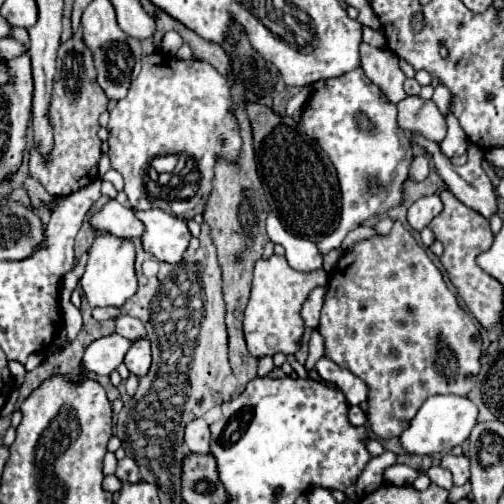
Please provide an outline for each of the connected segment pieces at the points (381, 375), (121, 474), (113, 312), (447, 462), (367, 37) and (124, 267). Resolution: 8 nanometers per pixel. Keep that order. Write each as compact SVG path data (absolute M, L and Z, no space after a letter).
M394 222L388 236L378 234L362 240L340 258L330 272L318 330L324 336L326 356L368 384L366 416L372 432L380 438L398 438L428 396L468 396L480 372L478 358L482 352L482 338L478 328L470 314L460 308L456 296L446 288L442 272L428 258L426 250L400 222Z
M124 456L124 458L118 462L116 476L118 476L122 482L138 482L140 476L138 476L138 466L136 466L136 462L134 462L130 456Z
M94 308L92 316L96 320L108 320L108 318L114 318L114 316L120 316L124 312L124 308Z
M448 454L448 456L442 458L440 464L452 472L454 484L456 484L456 486L466 484L466 480L470 478L470 460L468 460L466 456L454 456L454 454Z
M364 28L364 42L374 46L374 48L386 48L386 38L380 30L372 30L372 28Z
M108 232L96 234L92 248L88 250L88 264L80 278L80 286L88 304L94 306L122 306L138 288L134 274L134 244L132 240L112 236Z

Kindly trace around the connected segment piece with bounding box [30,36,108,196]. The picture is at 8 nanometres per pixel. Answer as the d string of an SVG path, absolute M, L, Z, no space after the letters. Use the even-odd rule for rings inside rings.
M72 36L60 44L58 60L56 60L56 78L54 78L54 96L50 104L50 120L54 126L54 150L52 162L48 166L34 164L32 160L40 160L38 156L30 156L30 176L40 180L50 196L68 196L84 186L88 186L98 176L98 160L100 160L100 138L96 136L100 124L98 116L106 110L108 96L96 82L96 68L92 60L90 48L82 38Z

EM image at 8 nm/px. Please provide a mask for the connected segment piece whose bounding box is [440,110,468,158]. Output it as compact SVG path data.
M448 110L448 134L446 138L440 142L440 150L444 152L444 156L452 158L452 156L460 156L466 152L468 148L468 136L464 134L458 118L454 116L452 110Z

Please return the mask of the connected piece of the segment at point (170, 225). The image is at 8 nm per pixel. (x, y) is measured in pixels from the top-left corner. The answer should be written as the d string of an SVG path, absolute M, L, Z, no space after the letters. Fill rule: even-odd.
M138 210L136 216L144 222L146 232L142 236L144 250L154 254L162 262L178 264L192 238L186 220L172 216L164 210Z

